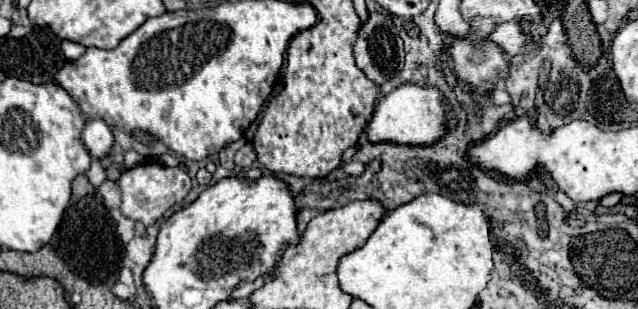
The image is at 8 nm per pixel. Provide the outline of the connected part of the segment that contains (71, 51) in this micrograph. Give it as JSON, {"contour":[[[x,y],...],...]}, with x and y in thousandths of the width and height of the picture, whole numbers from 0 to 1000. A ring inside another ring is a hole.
{"contour":[[[105,129],[99,136],[99,149],[96,149],[96,155],[99,155],[99,175],[105,181],[105,194],[121,194],[121,188],[124,188],[124,181],[130,181],[130,175],[133,175],[133,162],[136,162],[133,149],[118,142],[118,136],[105,136]]]}

